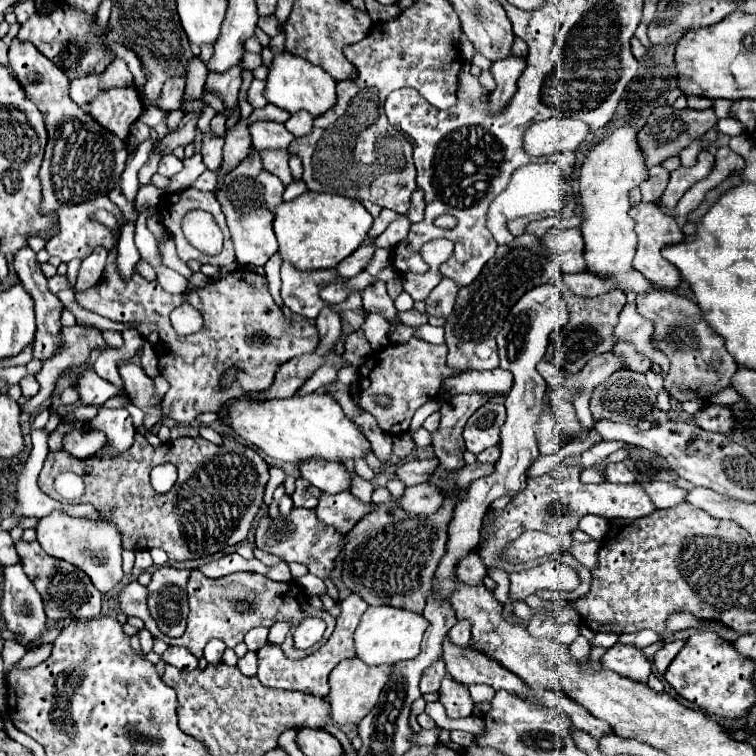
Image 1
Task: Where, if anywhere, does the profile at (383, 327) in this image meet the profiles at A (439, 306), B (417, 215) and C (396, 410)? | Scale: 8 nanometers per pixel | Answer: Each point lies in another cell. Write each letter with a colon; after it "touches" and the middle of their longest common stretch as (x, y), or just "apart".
A: apart
B: apart
C: touches (380, 348)

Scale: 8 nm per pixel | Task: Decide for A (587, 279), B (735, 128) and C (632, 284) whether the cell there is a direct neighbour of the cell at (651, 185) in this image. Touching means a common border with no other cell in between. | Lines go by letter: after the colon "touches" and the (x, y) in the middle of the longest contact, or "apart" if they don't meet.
A: apart
B: apart
C: touches (644, 178)

